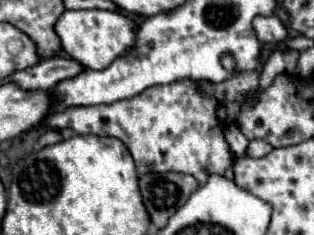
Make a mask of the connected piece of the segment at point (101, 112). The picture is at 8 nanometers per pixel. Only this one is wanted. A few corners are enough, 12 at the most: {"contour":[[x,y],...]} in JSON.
{"contour":[[193,80],[51,112],[37,128],[113,136],[139,174],[205,184],[233,154]]}

